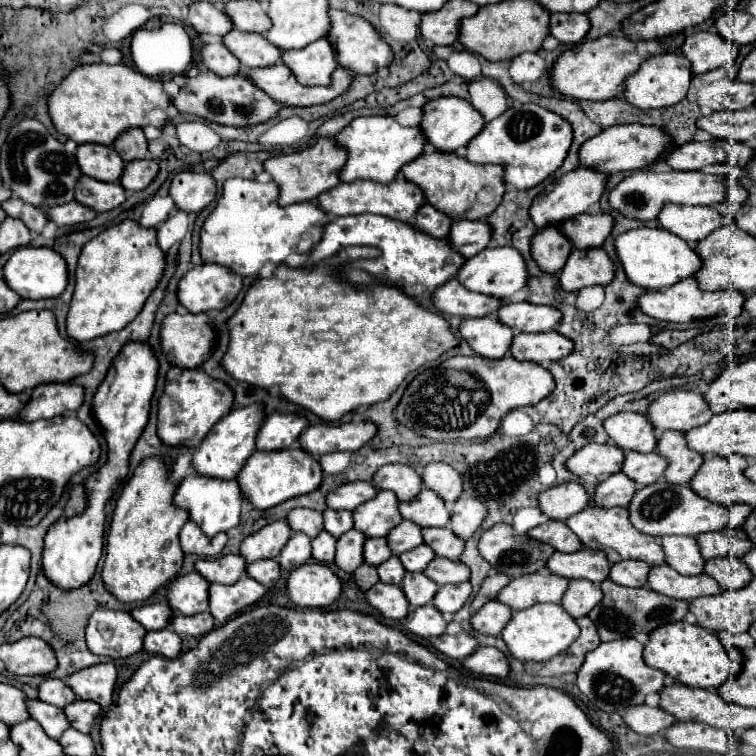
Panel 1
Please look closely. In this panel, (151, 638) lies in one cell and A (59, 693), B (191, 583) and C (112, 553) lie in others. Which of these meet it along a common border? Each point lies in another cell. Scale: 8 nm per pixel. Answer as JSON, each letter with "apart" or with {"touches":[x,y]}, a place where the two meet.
{"A":"apart","B":"apart","C":"apart"}

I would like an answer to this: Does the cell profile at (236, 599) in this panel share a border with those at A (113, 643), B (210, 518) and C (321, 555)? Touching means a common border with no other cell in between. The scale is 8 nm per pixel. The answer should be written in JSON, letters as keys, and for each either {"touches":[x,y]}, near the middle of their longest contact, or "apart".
{"A":"apart","B":"apart","C":"apart"}

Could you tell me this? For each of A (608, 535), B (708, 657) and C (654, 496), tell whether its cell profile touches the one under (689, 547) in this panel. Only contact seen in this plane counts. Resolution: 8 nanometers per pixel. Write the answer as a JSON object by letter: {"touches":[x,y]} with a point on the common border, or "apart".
{"A":{"touches":[662,548]},"B":"apart","C":{"touches":[678,534]}}

